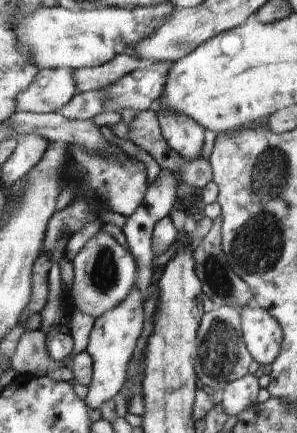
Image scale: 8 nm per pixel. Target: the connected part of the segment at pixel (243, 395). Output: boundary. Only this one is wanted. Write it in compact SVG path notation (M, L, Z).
M248 373L248 376L228 383L225 390L218 394L218 402L224 407L228 417L234 416L257 402L259 390L258 379Z

